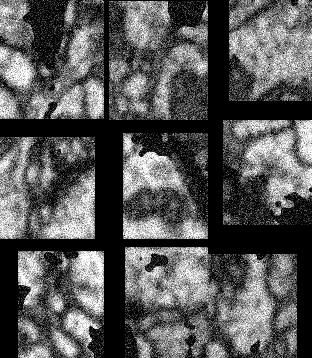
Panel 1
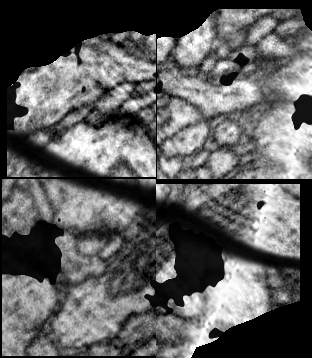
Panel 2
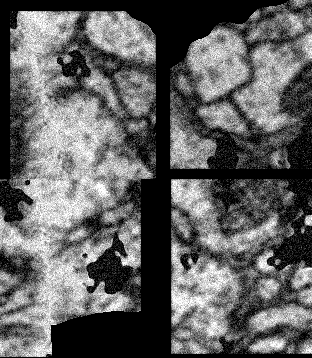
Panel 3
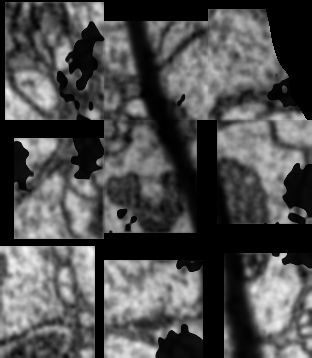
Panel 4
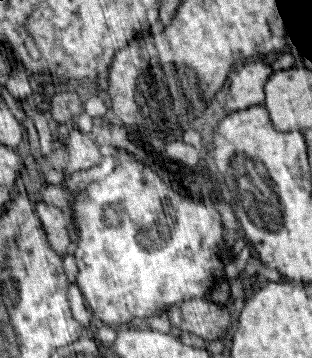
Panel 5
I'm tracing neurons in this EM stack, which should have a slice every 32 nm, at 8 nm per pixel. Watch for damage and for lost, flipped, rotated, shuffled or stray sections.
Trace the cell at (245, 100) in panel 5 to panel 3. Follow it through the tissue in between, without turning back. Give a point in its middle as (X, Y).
(223, 115)

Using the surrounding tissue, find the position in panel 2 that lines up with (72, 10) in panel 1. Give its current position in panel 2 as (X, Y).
(270, 65)

